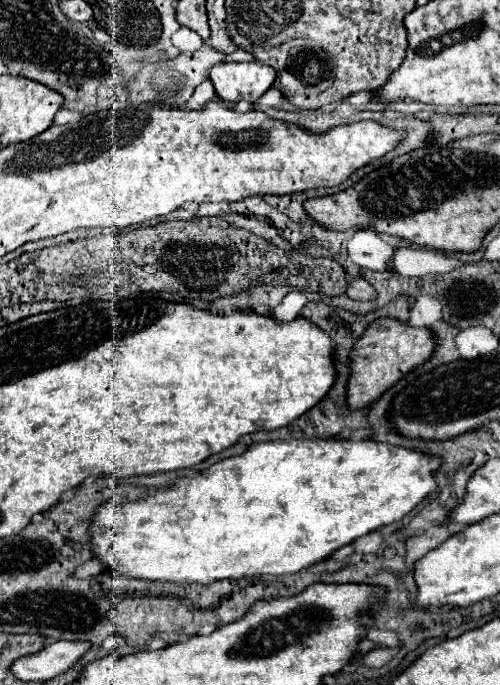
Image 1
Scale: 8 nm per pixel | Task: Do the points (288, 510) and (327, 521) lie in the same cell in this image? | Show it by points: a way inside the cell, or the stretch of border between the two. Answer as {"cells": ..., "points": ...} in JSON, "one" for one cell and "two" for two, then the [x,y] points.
{"cells":"one","points":[[308,512]]}

